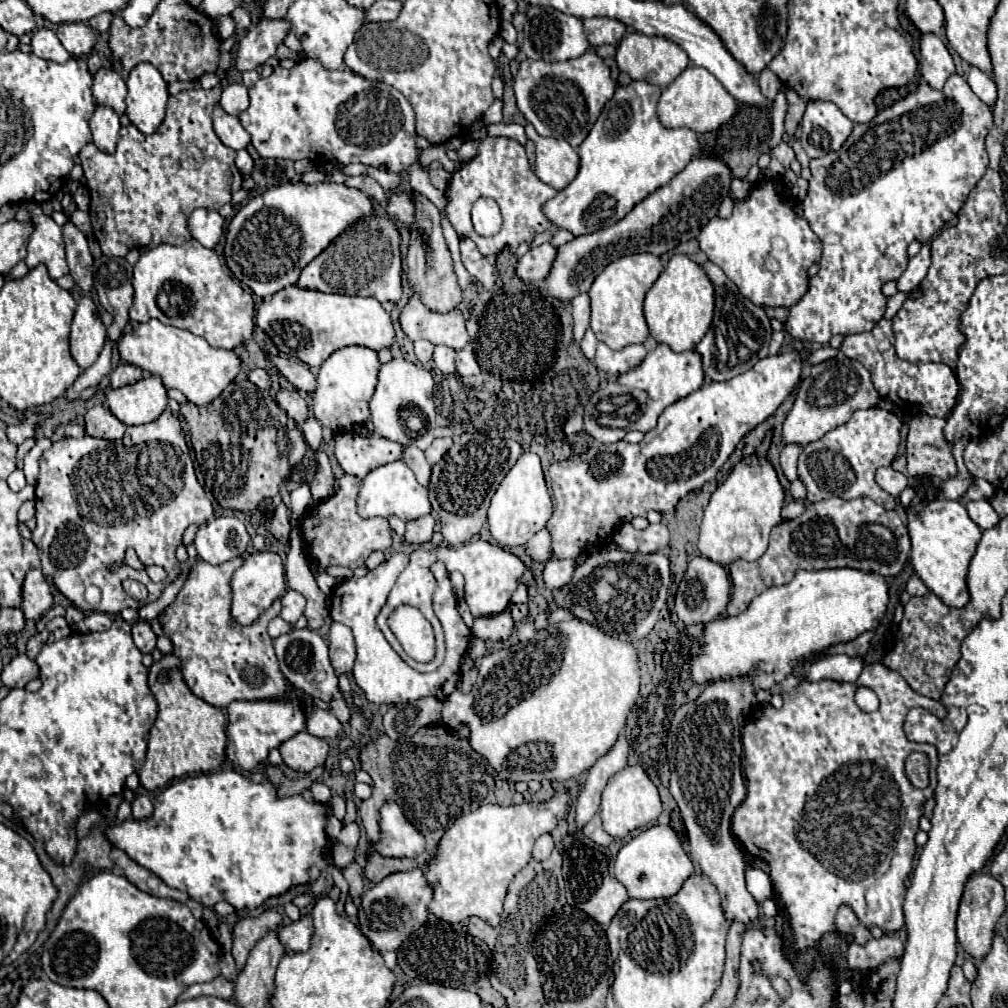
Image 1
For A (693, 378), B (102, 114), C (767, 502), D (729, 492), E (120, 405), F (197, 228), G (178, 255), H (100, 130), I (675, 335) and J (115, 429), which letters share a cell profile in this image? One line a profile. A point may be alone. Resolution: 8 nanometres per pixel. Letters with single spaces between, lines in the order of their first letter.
A
B H
C D
E
F
G
I
J

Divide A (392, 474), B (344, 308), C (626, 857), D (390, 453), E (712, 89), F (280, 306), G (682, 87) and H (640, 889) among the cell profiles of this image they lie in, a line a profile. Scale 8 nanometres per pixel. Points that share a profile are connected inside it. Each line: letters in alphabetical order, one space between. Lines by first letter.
A
B F
C H
D
E G

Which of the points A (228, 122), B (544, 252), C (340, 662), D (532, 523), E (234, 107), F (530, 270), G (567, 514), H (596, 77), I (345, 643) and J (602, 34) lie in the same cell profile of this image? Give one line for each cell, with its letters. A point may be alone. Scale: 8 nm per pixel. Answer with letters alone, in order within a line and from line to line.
A
B F
C I
D
E
G
H
J

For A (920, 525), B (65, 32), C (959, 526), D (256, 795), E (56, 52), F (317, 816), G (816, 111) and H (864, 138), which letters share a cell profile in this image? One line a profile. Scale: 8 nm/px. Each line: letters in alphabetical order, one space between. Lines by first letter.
A C
B
D F
E
G
H

